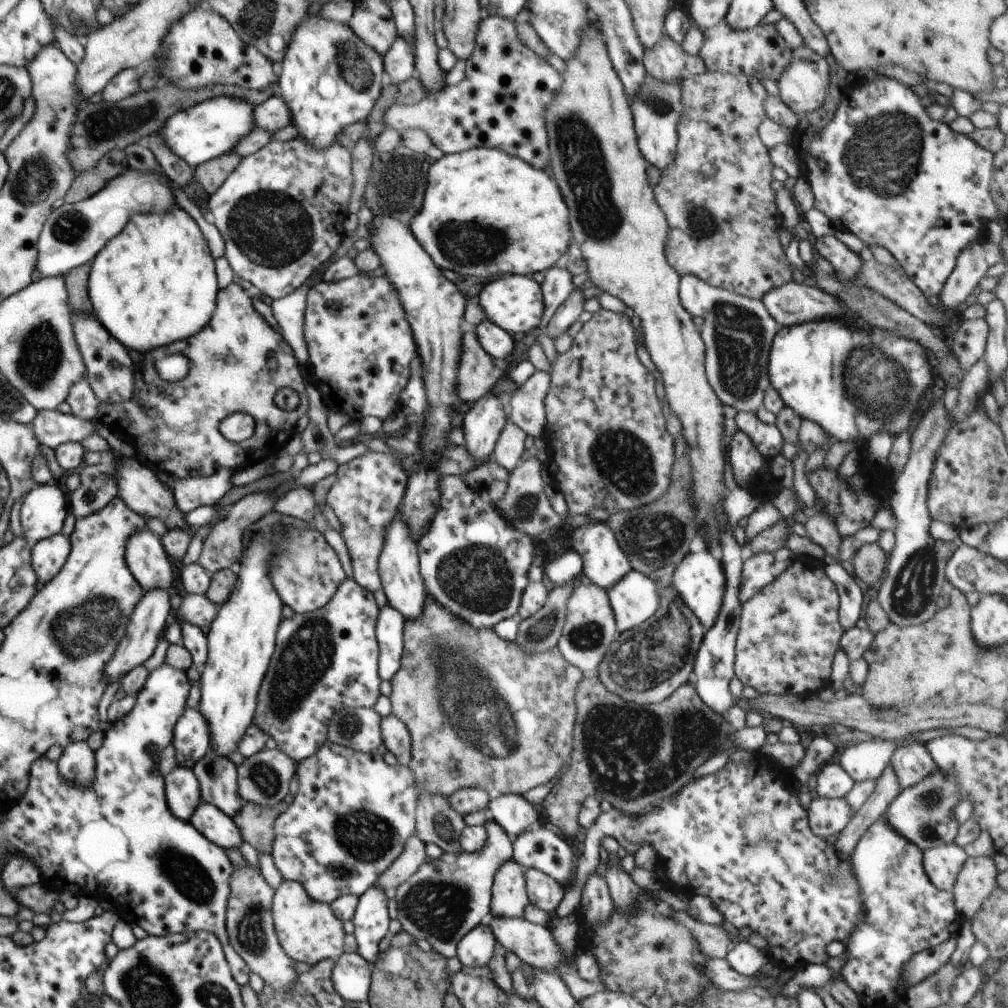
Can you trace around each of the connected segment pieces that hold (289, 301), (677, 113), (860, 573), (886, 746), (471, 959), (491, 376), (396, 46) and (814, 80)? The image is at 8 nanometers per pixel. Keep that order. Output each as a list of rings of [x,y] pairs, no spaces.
[[[308,280],[288,296],[272,300],[271,305],[275,322],[278,322],[279,334],[292,348],[296,361],[302,366],[309,365],[308,346],[304,342],[304,312],[308,290],[312,286],[312,280]]]
[[[648,78],[648,82],[640,86],[639,94],[630,98],[629,103],[640,152],[649,165],[665,170],[677,157],[678,120],[682,114],[680,88],[676,86],[676,90],[672,90],[672,86],[660,86],[660,82],[652,82],[652,78]]]
[[[876,542],[860,546],[856,556],[852,558],[856,578],[869,586],[876,586],[883,579],[886,562],[887,554]]]
[[[881,739],[870,740],[870,742],[860,742],[860,744],[853,743],[849,747],[844,746],[844,752],[840,756],[840,766],[842,769],[856,782],[863,782],[866,780],[877,780],[886,766],[889,766],[892,754],[906,744],[918,743],[924,745],[924,742],[914,740],[904,740],[904,742],[886,741]]]
[[[488,921],[481,923],[458,944],[460,963],[470,968],[487,966],[493,958],[496,942]]]
[[[474,330],[462,334],[460,362],[456,372],[456,394],[468,405],[476,404],[492,391],[506,369],[480,346]]]
[[[397,37],[390,50],[383,56],[383,66],[392,84],[397,86],[418,75],[412,48],[402,37]]]
[[[806,46],[792,52],[793,59],[778,80],[778,96],[801,118],[824,104],[830,86],[829,66]]]

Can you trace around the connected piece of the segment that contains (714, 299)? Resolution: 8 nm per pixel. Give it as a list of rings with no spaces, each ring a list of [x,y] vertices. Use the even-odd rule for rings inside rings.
[[[692,274],[679,278],[679,300],[692,317],[702,317],[701,338],[705,345],[705,374],[710,386],[723,406],[732,406],[736,412],[755,412],[763,407],[766,390],[771,386],[768,362],[772,340],[781,330],[778,322],[766,311],[761,300],[740,296],[732,290],[715,288]]]

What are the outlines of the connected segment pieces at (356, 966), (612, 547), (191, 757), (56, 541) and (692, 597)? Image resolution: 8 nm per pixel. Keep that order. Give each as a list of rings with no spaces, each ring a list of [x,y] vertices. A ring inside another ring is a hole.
[[[345,952],[332,970],[334,990],[344,1002],[369,1002],[372,966],[358,954]]]
[[[588,522],[584,526],[570,528],[570,534],[571,548],[582,558],[583,574],[596,586],[608,590],[616,582],[620,582],[620,578],[624,578],[630,570],[633,570],[626,554],[618,545],[612,528],[606,522]]]
[[[185,707],[174,728],[172,738],[177,765],[192,769],[196,762],[211,750],[211,742],[212,734],[208,730],[208,720],[200,712],[200,708]]]
[[[60,533],[35,542],[31,549],[32,570],[36,572],[36,584],[39,588],[52,581],[64,567],[72,546],[69,538]]]
[[[708,548],[696,554],[688,553],[679,564],[676,564],[670,586],[681,598],[680,604],[690,608],[698,621],[710,630],[718,618],[726,590],[726,576],[718,553],[713,553]]]

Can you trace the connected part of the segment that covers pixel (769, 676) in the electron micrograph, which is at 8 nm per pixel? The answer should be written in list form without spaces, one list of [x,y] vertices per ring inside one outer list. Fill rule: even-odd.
[[[794,559],[793,563],[774,580],[769,583],[768,586],[762,588],[760,592],[754,594],[752,598],[742,603],[740,614],[740,625],[735,645],[735,662],[733,665],[735,676],[742,682],[744,687],[754,688],[760,695],[792,695],[793,697],[812,696],[818,694],[820,691],[828,688],[830,683],[830,676],[832,673],[832,664],[836,654],[841,649],[840,640],[843,638],[843,629],[839,620],[839,595],[836,590],[836,586],[832,583],[832,580],[828,578],[825,570],[822,570],[820,566],[816,566],[814,562],[808,562],[808,560]]]

